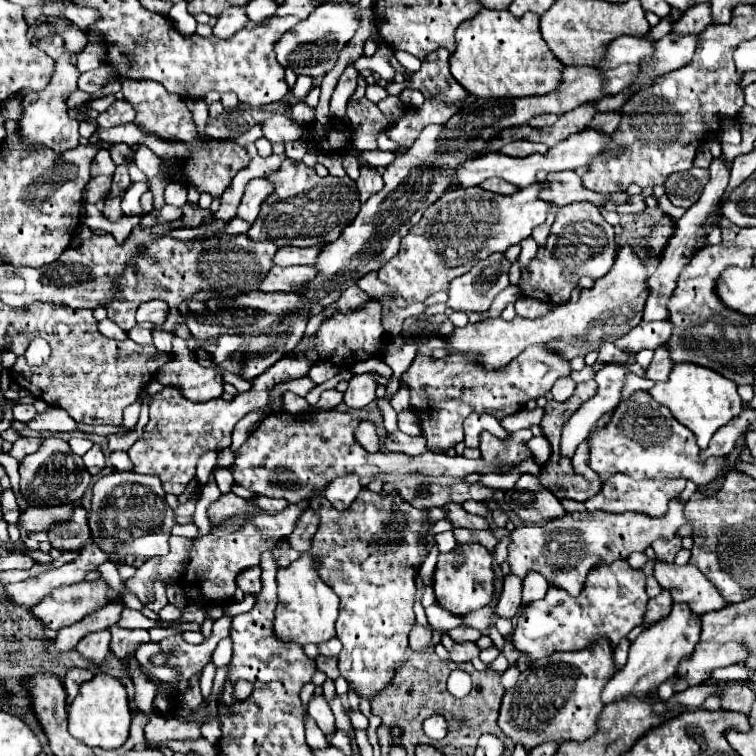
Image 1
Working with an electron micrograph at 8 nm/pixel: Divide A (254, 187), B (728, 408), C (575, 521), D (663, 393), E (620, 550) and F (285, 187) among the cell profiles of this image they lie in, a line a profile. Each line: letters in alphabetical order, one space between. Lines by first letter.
A
B D
C E
F

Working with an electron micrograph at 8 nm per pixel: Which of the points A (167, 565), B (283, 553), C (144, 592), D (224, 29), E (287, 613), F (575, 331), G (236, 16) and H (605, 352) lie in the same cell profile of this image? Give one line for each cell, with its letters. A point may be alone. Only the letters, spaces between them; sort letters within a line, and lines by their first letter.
A C
B
D G
E
F
H

